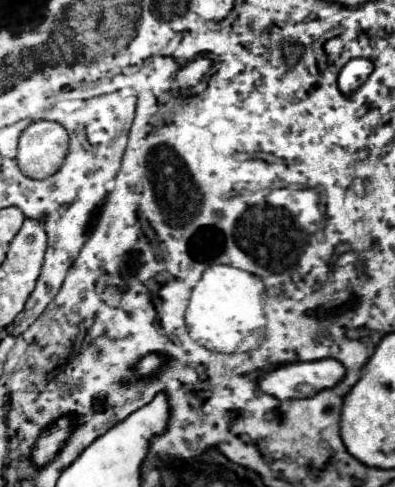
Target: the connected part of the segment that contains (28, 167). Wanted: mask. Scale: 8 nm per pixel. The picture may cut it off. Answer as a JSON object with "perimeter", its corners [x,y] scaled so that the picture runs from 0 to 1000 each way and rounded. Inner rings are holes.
{"perimeter":[[[134,248],[78,253],[53,285],[43,331],[53,351],[78,368],[114,368],[144,355],[170,318],[175,277]]]}

